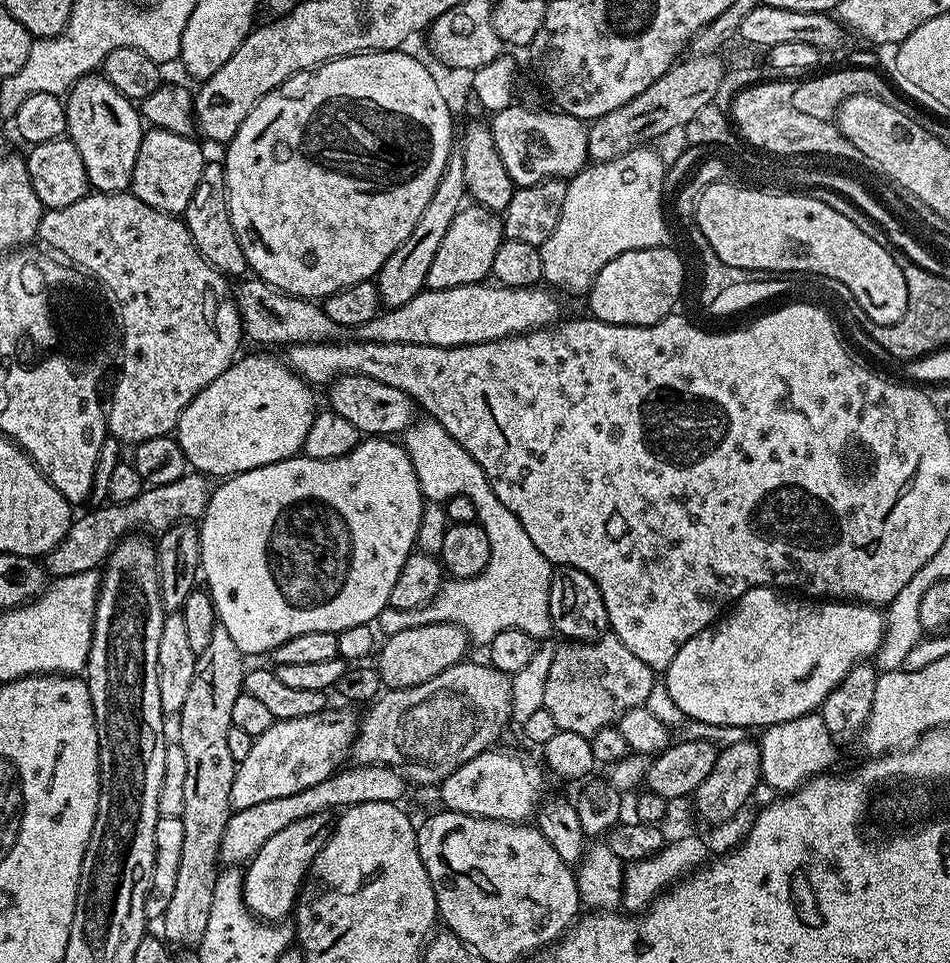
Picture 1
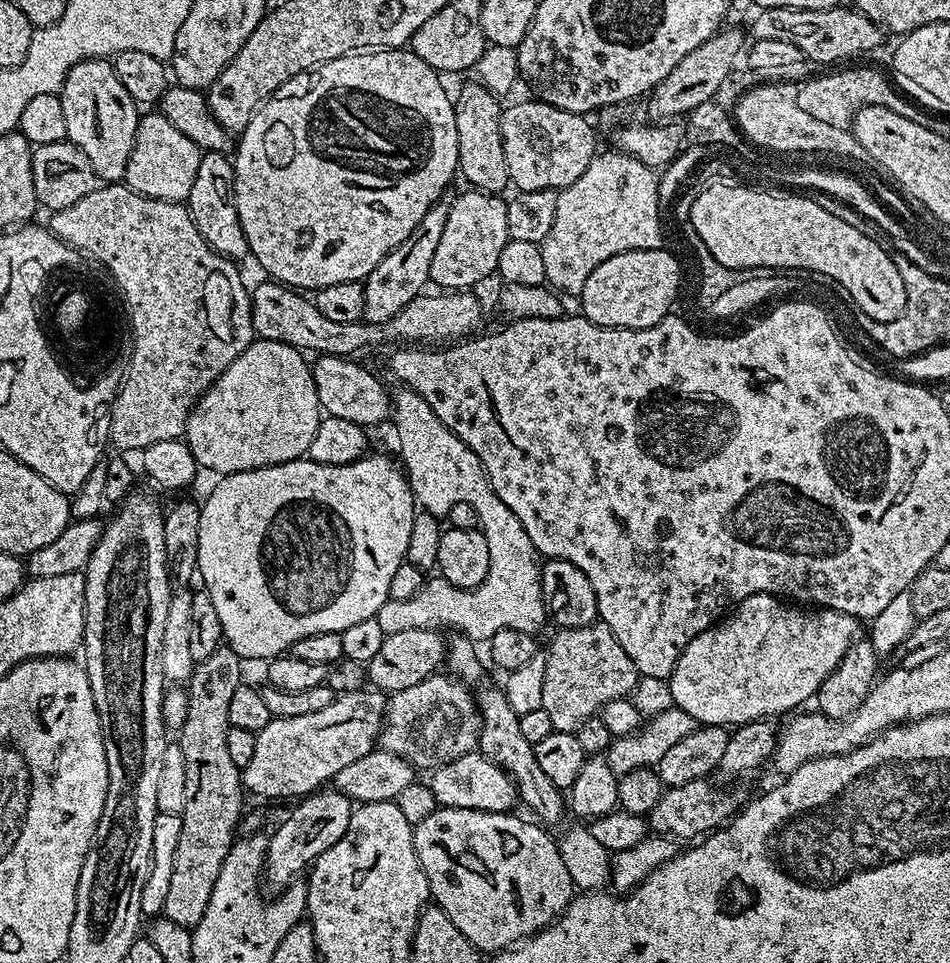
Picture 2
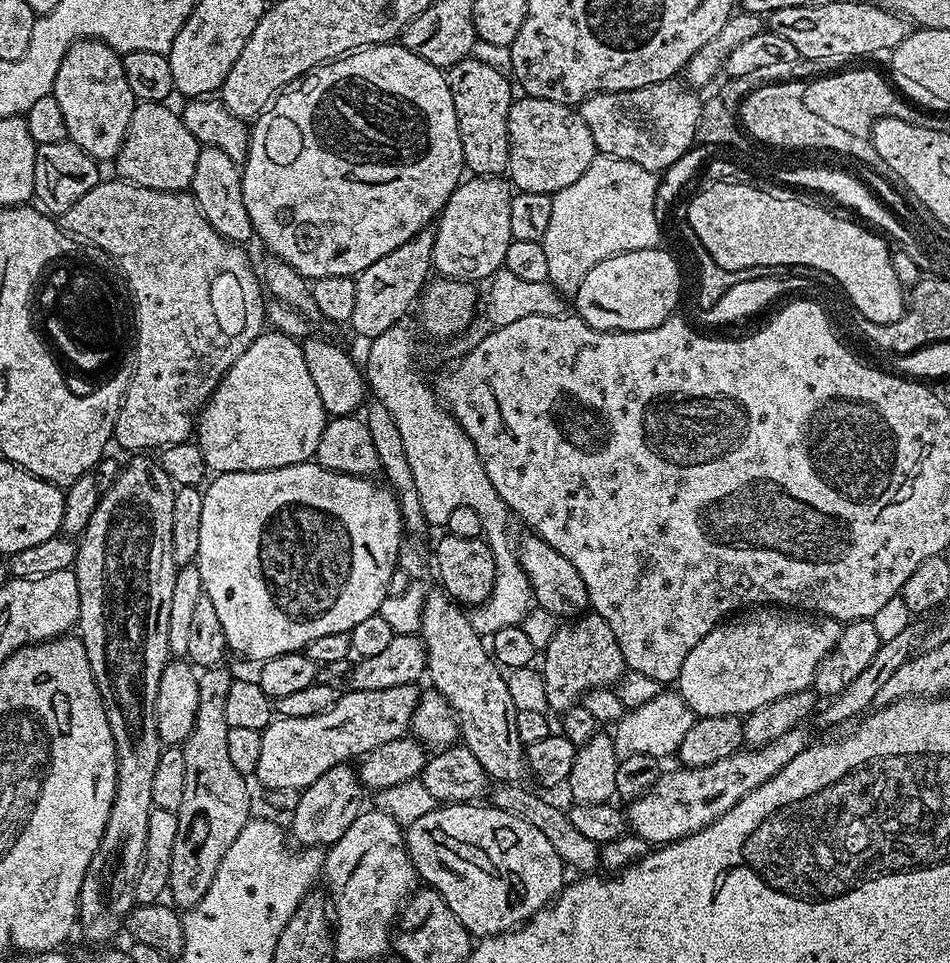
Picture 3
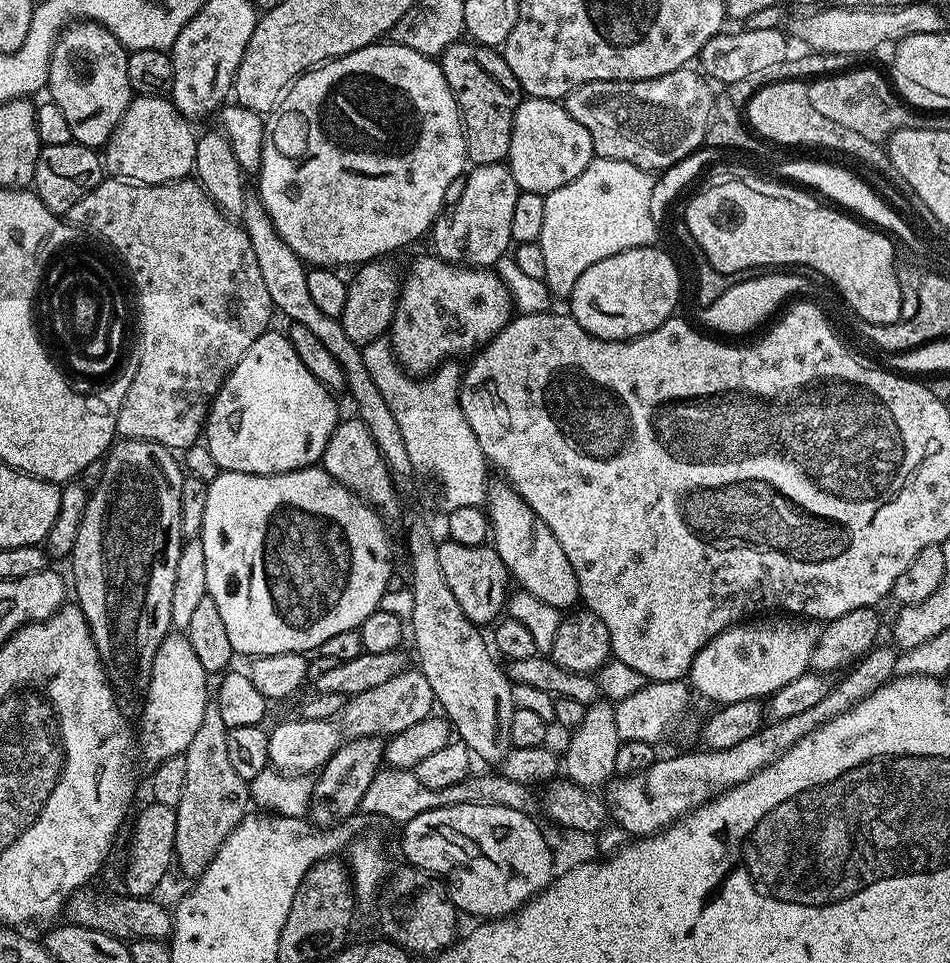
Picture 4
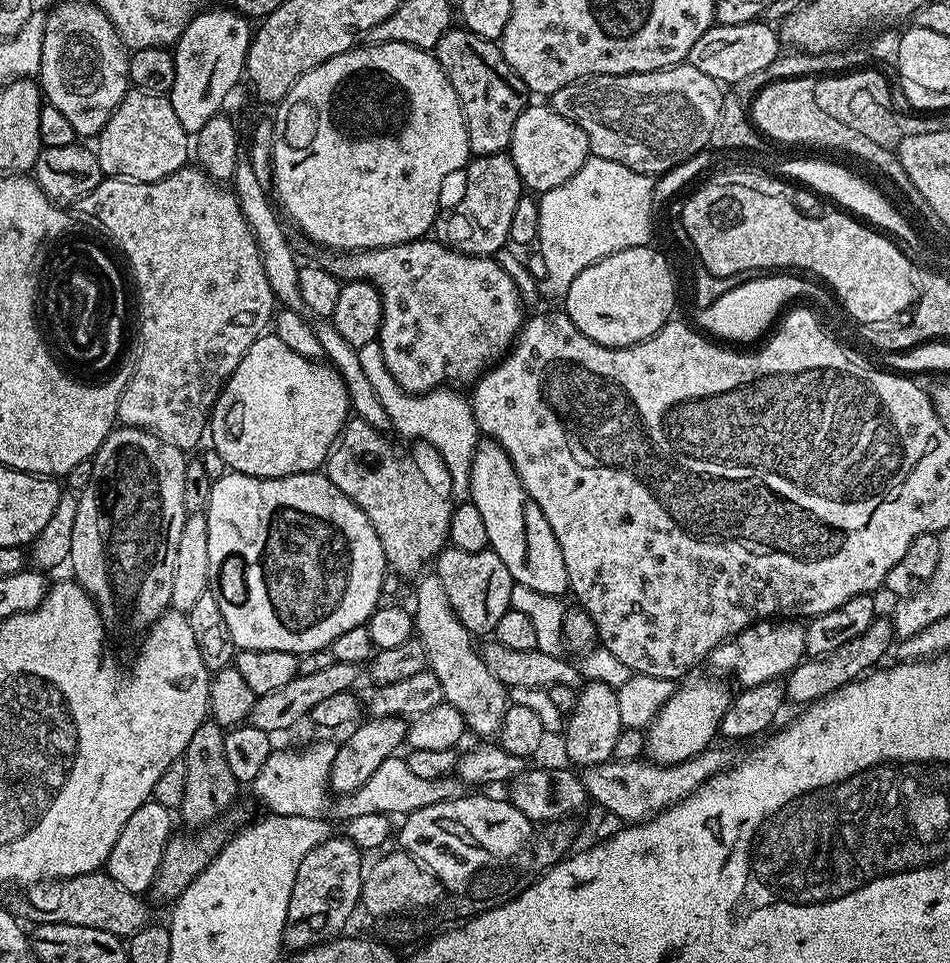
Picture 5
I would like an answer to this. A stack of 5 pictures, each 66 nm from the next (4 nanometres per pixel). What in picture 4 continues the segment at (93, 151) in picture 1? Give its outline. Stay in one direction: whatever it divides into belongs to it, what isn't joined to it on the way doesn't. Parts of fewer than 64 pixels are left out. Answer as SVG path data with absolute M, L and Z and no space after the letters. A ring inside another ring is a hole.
M73 22L60 33L50 58L46 92L51 103L66 114L73 141L87 148L103 149L130 106L133 90L126 78L129 49L123 48L100 24Z

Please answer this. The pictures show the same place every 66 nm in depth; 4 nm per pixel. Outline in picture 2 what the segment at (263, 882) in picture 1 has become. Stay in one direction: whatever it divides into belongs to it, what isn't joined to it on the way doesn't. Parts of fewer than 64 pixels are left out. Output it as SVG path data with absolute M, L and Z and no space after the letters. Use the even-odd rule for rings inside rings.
M332 786L303 797L297 804L300 805L277 826L276 833L268 836L268 859L262 876L267 885L269 882L275 890L287 888L312 861L330 850L330 846L334 846L334 842L338 842L338 838L346 834L346 826L350 826L354 807L349 796L336 791Z

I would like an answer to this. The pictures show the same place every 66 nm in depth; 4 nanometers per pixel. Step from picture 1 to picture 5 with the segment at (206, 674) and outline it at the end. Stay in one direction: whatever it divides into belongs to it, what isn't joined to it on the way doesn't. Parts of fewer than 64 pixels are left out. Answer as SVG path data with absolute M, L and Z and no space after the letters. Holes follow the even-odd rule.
M209 718L202 726L198 726L198 730L194 730L194 738L190 738L190 746L186 746L184 751L182 759L186 766L186 794L182 798L178 812L179 815L184 815L185 822L190 826L189 829L199 830L216 822L216 819L236 800L238 783L233 771L230 770L229 763L226 762L226 749L223 745L225 733L225 729Z

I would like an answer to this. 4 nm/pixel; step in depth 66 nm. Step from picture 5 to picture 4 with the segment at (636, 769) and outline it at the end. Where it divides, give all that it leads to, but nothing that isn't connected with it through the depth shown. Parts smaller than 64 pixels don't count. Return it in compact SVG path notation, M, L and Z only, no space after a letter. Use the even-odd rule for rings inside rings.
M892 646L871 648L863 660L856 661L847 669L848 677L838 681L836 688L834 684L826 698L818 702L818 706L810 706L810 710L803 714L794 714L791 718L765 723L757 732L750 734L750 738L738 742L738 746L730 746L730 750L684 752L681 756L670 757L669 760L657 759L656 763L651 764L640 776L609 780L602 795L615 827L624 829L632 838L653 836L655 832L662 832L676 821L683 820L696 808L716 800L724 792L746 782L751 776L773 764L782 754L786 754L786 750L806 738L806 734L838 718L838 714L850 710L858 702L862 702L862 698L874 694L874 690L893 679L897 655L897 649Z

